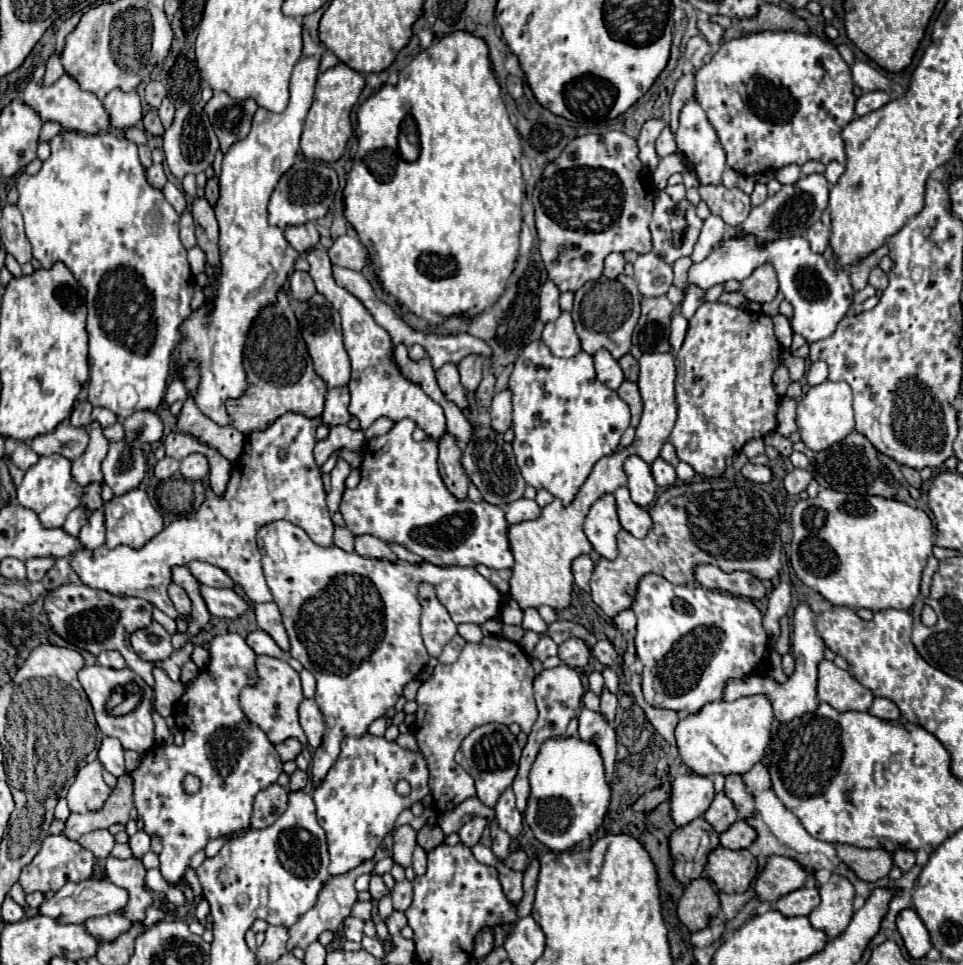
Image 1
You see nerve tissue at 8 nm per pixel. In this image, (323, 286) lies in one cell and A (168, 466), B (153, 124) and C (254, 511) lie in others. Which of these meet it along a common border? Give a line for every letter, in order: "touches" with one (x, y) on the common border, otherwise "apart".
A: apart
B: apart
C: touches (349, 400)

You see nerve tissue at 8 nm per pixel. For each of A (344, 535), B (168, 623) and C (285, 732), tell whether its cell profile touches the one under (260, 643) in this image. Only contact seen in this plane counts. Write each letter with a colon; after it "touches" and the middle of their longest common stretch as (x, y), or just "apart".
A: apart
B: apart
C: touches (271, 656)

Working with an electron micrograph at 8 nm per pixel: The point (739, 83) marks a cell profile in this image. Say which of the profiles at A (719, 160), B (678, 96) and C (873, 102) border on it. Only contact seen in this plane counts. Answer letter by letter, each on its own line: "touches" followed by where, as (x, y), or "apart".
A: touches (714, 129)
B: touches (695, 84)
C: touches (854, 108)

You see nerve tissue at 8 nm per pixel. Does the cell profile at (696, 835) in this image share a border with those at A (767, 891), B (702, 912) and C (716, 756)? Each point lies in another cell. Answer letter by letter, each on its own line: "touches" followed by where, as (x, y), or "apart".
A: apart
B: touches (693, 879)
C: apart

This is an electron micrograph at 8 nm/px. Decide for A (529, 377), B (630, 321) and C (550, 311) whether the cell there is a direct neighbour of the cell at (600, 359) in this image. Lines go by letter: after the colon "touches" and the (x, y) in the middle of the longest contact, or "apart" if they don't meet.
A: touches (598, 378)
B: touches (608, 351)
C: apart

